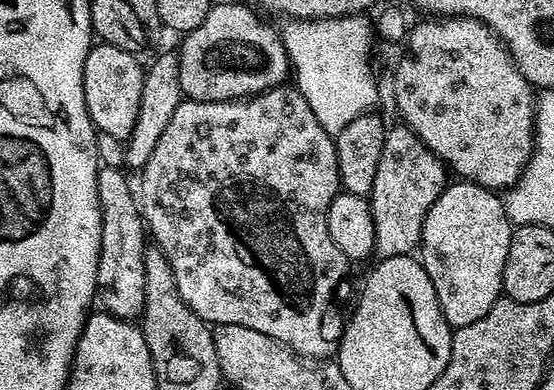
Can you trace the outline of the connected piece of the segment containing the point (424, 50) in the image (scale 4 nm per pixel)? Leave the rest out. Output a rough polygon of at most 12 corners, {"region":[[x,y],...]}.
{"region":[[471,16],[422,18],[401,123],[455,177],[505,190],[536,89]]}

